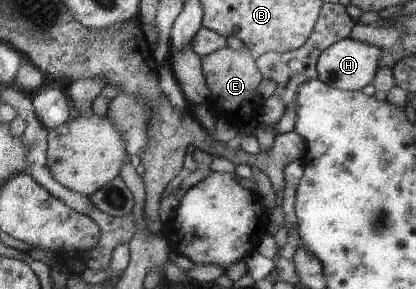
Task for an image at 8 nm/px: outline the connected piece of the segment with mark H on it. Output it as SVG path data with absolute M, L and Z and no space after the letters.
M348 37L325 49L318 61L319 78L343 90L360 91L376 79L386 49Z

